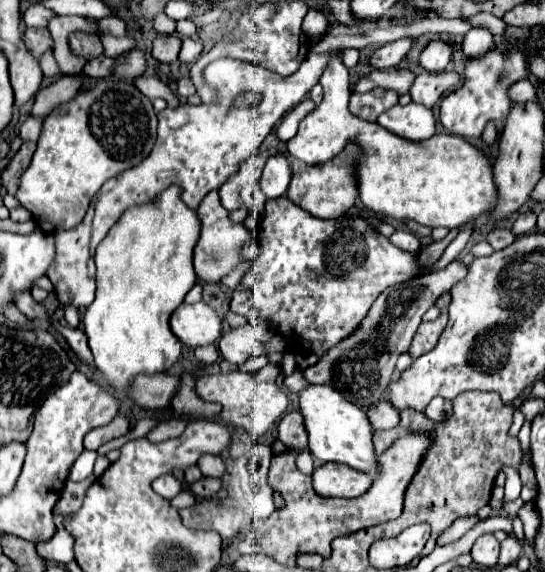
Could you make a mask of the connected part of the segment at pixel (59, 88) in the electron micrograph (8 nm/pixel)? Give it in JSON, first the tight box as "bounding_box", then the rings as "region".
{"bounding_box":[32,77,80,117],"region":[[[62,77],[60,81],[40,89],[34,99],[34,105],[32,105],[32,115],[46,117],[54,107],[70,101],[78,89],[80,89],[78,77]]]}

